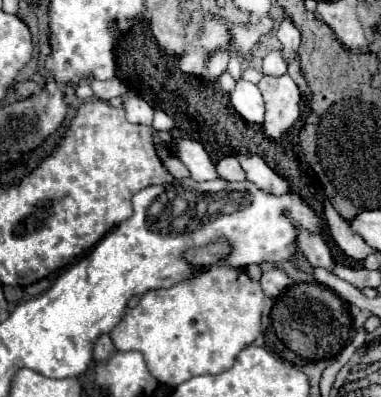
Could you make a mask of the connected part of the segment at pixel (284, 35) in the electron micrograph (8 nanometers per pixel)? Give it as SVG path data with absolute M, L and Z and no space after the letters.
M285 18L277 30L277 38L281 42L281 54L283 54L283 60L287 64L291 64L295 60L295 54L297 54L297 48L299 48L299 42L301 42L301 34L299 30L289 22L289 18Z

